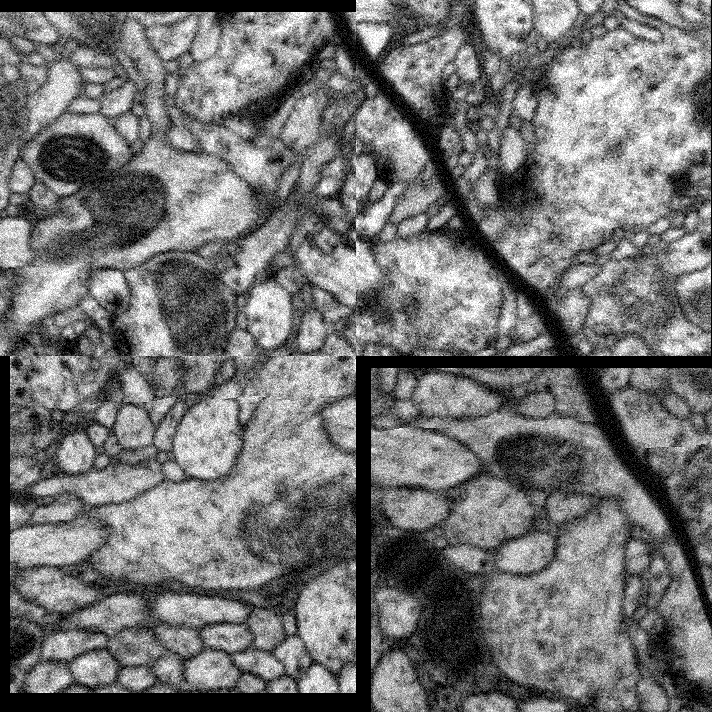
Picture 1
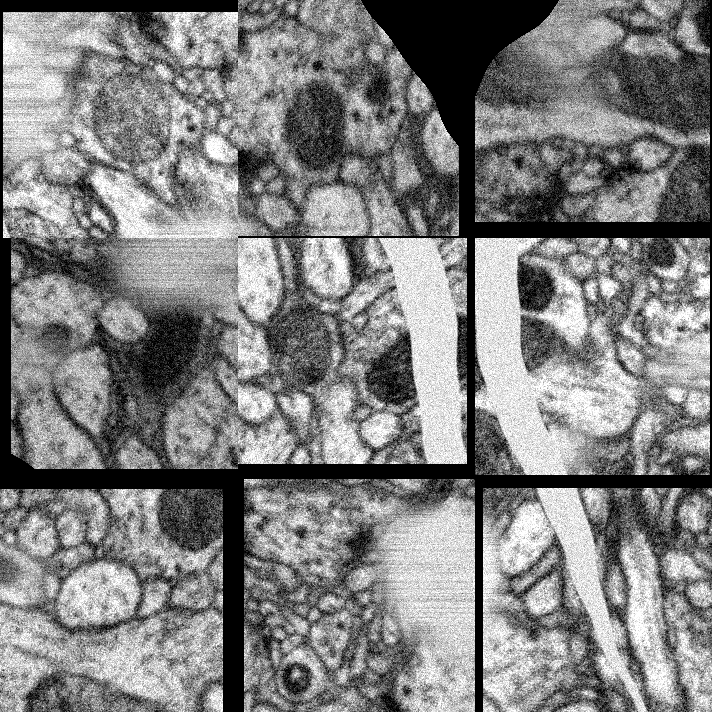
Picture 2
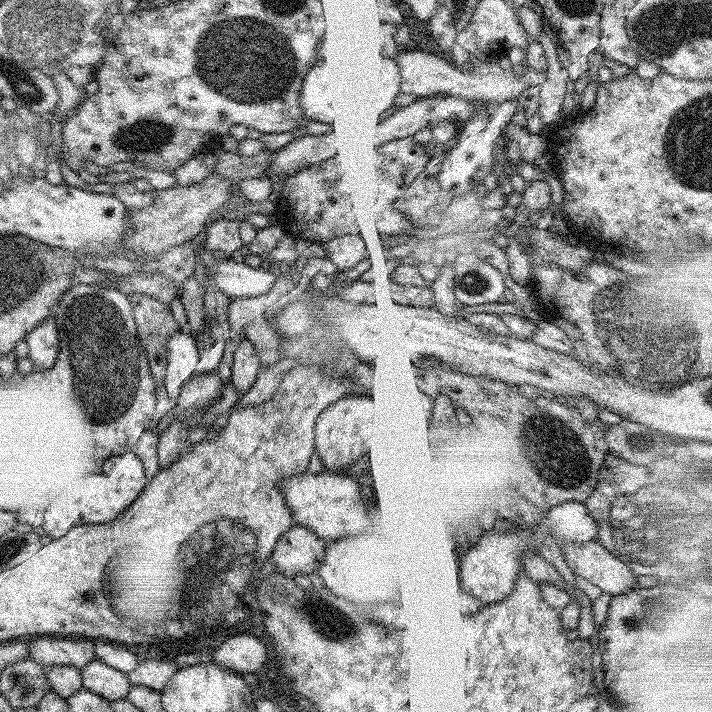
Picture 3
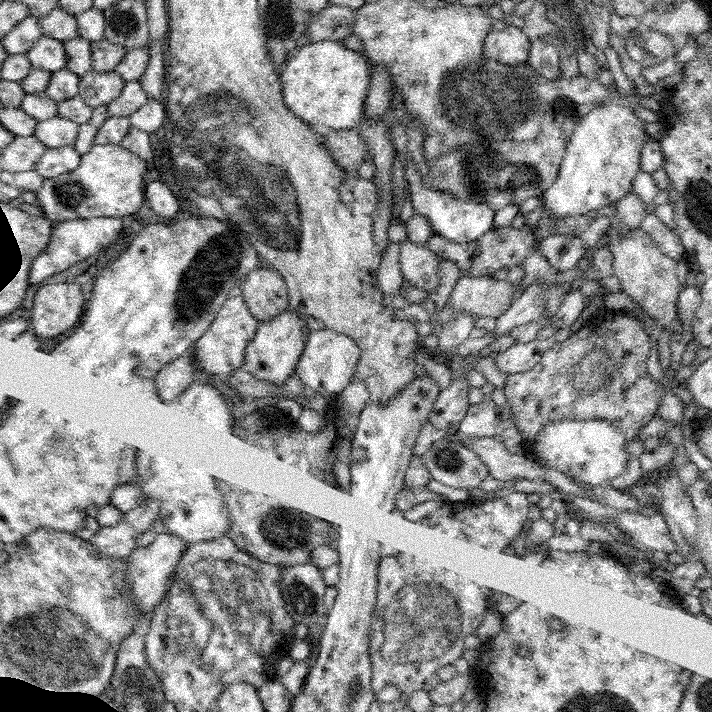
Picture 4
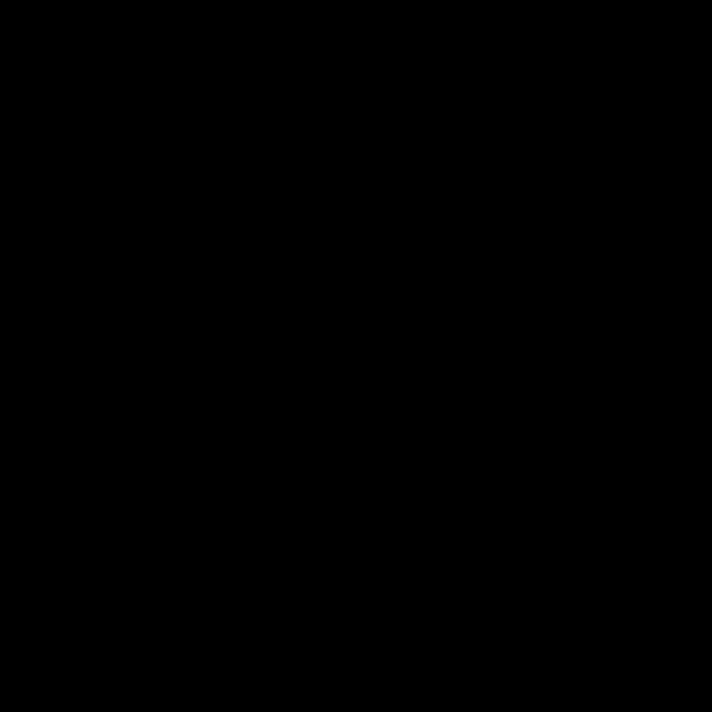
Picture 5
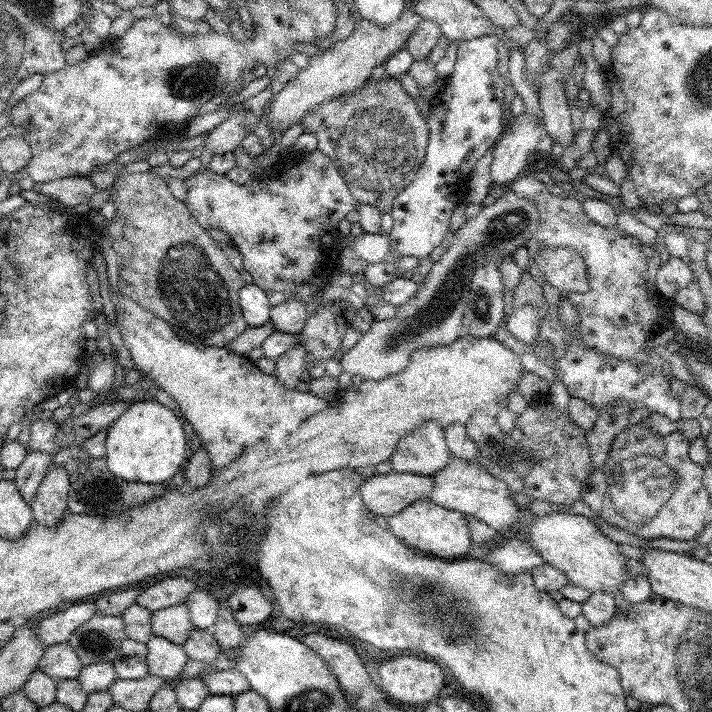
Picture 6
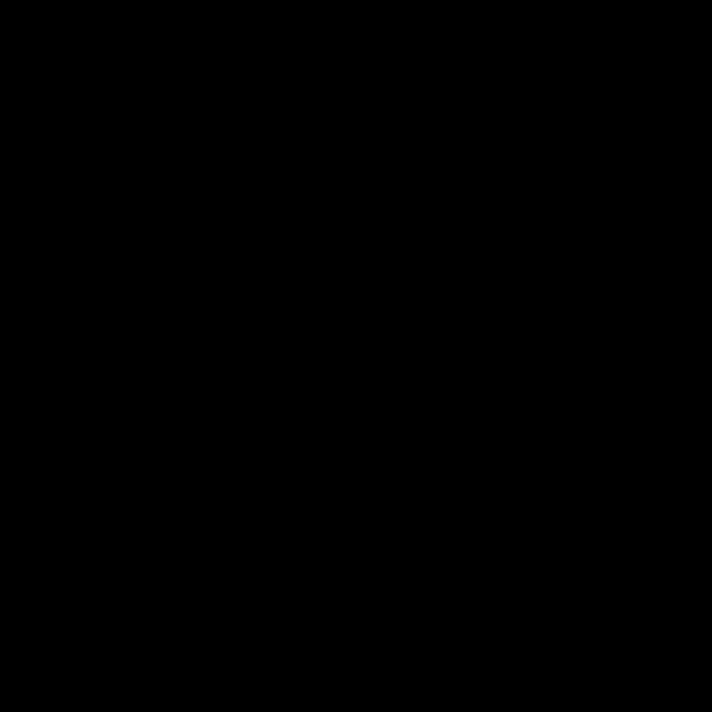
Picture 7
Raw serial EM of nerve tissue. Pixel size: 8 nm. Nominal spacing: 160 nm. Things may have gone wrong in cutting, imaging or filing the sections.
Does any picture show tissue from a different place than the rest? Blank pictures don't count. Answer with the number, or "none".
none

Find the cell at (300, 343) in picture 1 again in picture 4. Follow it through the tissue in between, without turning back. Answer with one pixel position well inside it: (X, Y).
(419, 267)

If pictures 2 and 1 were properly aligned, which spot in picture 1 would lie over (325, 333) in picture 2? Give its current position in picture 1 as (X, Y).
(556, 437)

